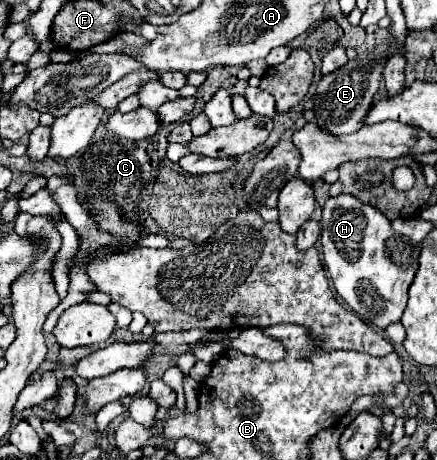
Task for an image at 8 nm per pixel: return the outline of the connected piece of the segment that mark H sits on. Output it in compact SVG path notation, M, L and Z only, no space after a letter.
M341 194L325 202L321 218L321 244L323 244L323 260L337 294L349 304L349 308L361 320L371 322L379 330L385 330L389 324L401 320L403 310L407 306L407 290L419 268L421 244L415 244L407 236L395 232L391 222L377 208L363 204L361 200L349 194Z

